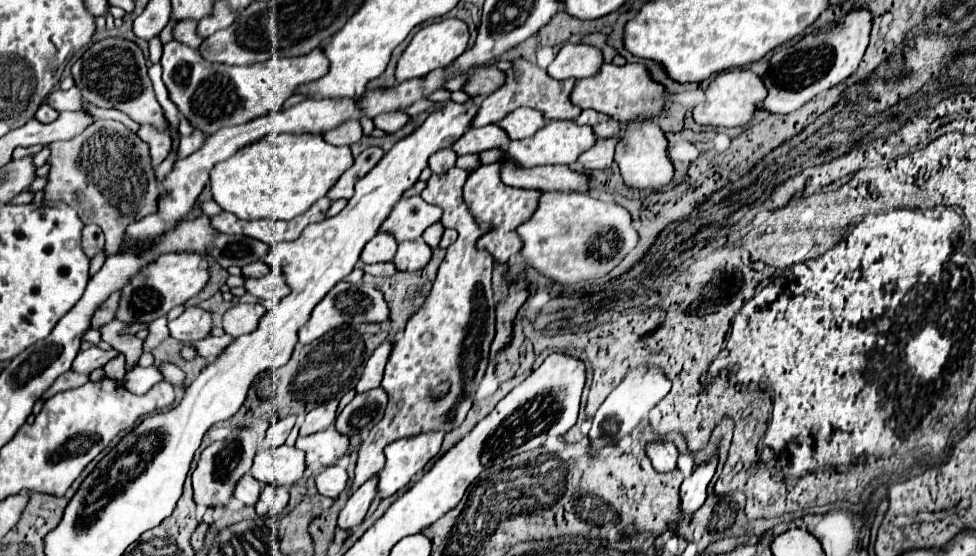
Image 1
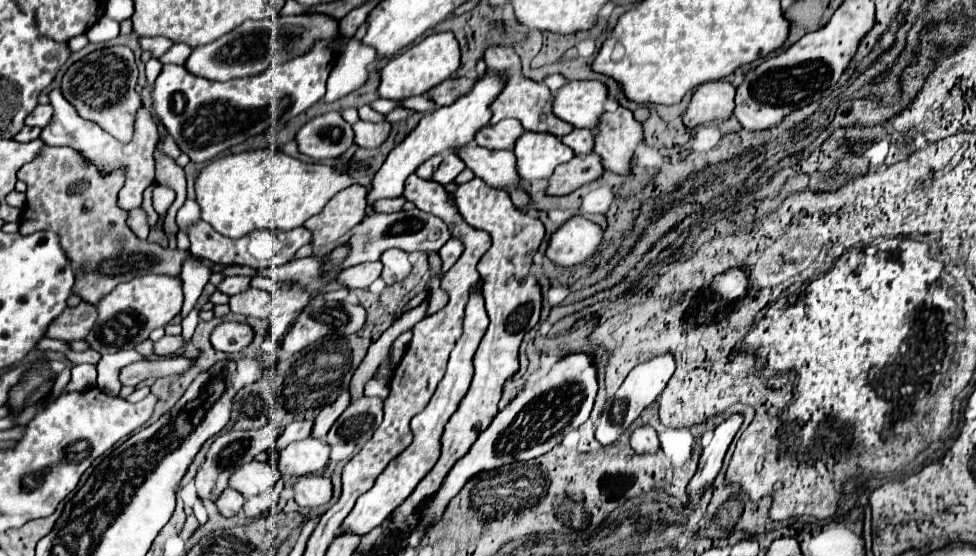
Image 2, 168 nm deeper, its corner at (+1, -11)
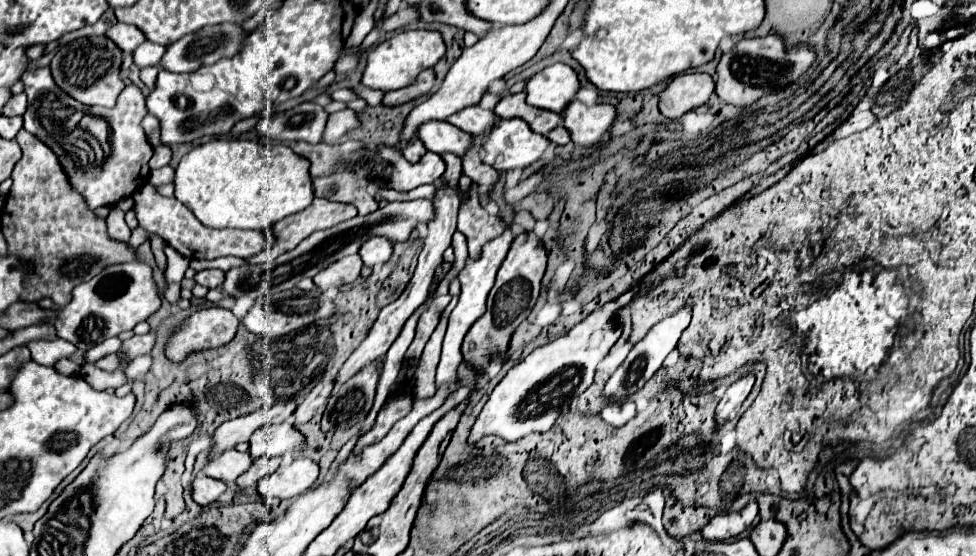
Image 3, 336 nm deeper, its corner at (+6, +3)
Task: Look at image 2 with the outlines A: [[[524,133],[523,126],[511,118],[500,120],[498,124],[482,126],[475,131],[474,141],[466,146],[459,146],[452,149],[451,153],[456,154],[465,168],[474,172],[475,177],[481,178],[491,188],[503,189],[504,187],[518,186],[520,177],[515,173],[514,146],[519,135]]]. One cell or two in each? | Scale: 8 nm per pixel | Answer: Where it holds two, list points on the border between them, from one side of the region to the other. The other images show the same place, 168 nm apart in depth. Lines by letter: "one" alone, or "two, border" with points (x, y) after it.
A: two, border (474, 141), (480, 146), (490, 149), (512, 150)

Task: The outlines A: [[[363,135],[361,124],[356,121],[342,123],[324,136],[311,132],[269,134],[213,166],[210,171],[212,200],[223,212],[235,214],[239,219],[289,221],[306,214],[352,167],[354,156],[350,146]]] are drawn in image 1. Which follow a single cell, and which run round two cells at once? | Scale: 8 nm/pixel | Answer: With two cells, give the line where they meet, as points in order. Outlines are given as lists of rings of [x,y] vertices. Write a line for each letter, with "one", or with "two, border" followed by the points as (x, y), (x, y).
A: two, border (324, 136), (331, 143), (337, 145), (347, 144), (349, 146)

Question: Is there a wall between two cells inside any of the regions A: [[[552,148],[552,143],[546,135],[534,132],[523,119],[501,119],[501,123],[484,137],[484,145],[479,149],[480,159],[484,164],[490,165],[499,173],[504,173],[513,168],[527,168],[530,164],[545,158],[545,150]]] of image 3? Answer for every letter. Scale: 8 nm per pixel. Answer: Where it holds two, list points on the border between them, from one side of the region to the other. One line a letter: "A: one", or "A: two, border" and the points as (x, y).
A: one

